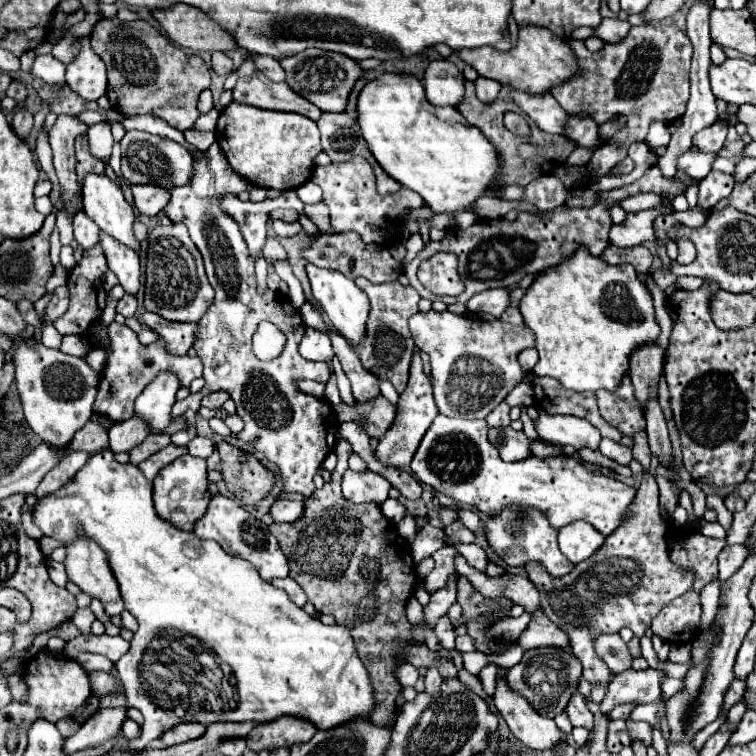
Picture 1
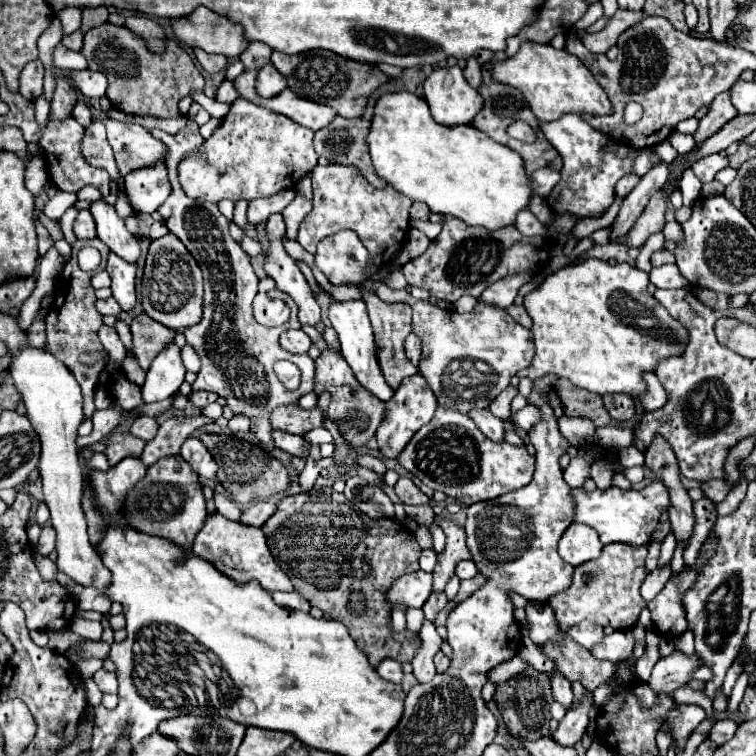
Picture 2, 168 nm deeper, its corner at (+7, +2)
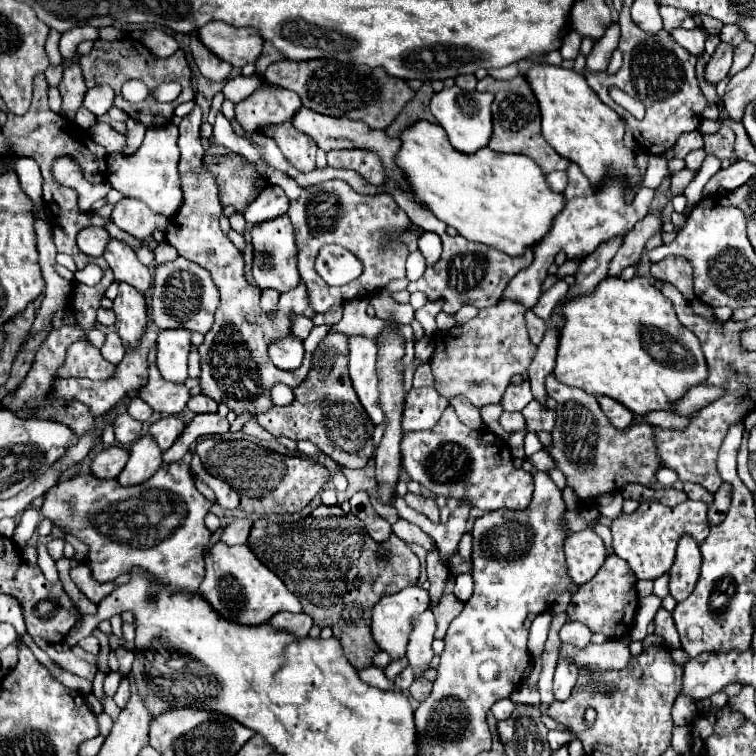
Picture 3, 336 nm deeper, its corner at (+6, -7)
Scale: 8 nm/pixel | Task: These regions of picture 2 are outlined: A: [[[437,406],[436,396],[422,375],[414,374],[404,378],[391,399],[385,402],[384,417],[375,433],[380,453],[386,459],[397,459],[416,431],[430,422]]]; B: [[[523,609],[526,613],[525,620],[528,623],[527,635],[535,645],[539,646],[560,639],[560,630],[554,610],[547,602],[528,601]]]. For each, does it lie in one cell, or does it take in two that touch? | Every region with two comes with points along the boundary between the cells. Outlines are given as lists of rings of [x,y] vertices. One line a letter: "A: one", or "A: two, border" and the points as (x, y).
A: one
B: one

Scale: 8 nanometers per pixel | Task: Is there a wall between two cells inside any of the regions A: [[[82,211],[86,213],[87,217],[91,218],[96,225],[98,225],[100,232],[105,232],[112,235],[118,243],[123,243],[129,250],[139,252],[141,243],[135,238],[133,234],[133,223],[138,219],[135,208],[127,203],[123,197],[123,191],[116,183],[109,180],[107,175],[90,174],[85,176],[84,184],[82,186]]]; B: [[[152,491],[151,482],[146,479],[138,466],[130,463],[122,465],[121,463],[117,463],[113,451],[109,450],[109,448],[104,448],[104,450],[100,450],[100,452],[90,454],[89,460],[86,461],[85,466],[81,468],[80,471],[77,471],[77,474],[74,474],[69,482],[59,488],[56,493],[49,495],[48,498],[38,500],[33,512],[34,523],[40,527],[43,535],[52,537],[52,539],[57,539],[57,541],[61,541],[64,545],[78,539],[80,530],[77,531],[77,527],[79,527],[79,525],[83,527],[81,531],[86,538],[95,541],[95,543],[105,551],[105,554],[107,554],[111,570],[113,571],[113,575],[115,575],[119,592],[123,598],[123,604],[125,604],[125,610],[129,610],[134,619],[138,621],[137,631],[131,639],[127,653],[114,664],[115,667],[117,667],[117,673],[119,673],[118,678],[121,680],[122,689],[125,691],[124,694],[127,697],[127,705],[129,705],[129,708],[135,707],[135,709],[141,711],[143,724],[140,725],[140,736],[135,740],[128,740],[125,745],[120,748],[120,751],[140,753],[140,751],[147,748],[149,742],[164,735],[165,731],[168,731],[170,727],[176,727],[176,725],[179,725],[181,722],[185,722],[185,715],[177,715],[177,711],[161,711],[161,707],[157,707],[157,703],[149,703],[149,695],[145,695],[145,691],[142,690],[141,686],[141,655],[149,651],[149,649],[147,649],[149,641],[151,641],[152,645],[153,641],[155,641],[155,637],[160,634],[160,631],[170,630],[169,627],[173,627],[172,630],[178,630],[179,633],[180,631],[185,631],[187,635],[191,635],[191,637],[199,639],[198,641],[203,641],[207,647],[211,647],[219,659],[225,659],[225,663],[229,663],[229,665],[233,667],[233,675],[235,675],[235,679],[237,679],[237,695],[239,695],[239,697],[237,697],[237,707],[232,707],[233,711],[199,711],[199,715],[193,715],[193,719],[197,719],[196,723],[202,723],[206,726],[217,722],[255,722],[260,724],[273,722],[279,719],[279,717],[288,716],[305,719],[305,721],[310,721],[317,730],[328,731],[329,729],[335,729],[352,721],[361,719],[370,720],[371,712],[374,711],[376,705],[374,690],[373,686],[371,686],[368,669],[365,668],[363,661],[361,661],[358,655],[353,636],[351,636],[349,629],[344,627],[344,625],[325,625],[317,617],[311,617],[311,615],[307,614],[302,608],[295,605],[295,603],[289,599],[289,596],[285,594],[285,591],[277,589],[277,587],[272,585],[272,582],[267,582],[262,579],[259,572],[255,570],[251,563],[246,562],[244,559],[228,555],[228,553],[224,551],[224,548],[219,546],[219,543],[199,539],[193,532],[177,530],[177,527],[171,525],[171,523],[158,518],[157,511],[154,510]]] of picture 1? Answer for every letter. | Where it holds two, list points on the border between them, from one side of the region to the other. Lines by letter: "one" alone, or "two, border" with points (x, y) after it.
A: one
B: one

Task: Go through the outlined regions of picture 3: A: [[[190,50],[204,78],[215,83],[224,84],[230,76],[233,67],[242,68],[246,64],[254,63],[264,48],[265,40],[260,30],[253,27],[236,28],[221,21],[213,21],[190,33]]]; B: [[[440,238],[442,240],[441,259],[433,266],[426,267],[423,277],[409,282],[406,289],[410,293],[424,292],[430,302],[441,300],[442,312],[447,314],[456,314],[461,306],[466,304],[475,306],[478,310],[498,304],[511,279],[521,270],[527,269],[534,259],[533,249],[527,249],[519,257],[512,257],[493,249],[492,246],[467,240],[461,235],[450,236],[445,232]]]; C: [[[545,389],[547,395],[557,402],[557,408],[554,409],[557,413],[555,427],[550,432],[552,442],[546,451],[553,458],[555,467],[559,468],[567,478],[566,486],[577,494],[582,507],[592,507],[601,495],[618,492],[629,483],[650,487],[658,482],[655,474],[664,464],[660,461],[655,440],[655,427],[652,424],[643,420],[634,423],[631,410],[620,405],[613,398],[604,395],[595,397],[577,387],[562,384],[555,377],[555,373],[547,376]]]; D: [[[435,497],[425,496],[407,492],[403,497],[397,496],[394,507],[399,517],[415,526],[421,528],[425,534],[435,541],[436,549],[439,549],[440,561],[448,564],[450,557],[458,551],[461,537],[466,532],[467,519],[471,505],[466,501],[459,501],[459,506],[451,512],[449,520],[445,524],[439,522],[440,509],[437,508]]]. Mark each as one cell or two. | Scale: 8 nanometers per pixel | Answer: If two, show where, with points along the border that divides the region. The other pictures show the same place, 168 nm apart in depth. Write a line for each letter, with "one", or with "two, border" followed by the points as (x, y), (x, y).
A: two, border (198, 31), (199, 40), (204, 45), (234, 66)
B: one
C: two, border (596, 397), (600, 409), (613, 425), (618, 428), (624, 428), (633, 423)
D: two, border (404, 498), (404, 501), (416, 511), (422, 513), (430, 521), (439, 523)

